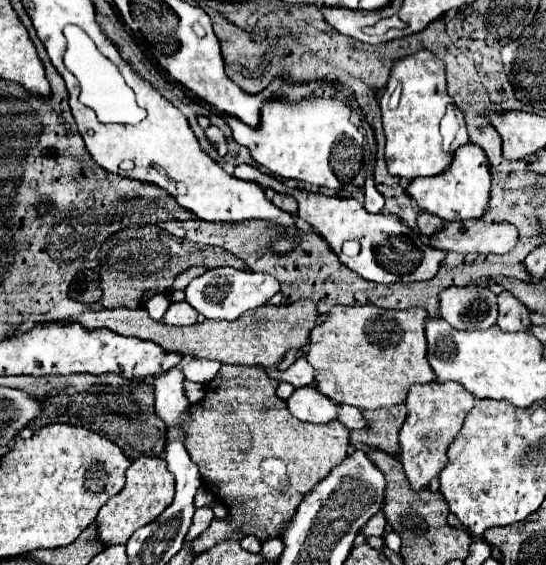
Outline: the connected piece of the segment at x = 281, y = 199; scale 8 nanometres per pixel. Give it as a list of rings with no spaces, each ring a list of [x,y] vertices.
[[[275,193],[275,197],[271,201],[273,201],[273,205],[277,205],[279,209],[283,209],[283,211],[287,211],[291,215],[295,215],[297,209],[299,209],[297,201],[291,195],[285,195],[285,193]]]

